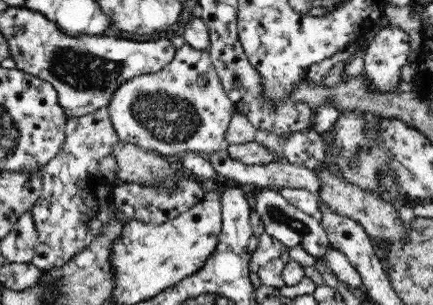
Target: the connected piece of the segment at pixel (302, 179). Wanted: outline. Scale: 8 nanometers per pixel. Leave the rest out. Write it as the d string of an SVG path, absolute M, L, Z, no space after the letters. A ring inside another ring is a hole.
M226 150L212 156L214 173L222 178L232 178L244 185L255 185L257 188L304 188L311 192L319 192L320 183L314 171L308 168L291 164L285 159L268 164L249 166L232 161L226 155Z

